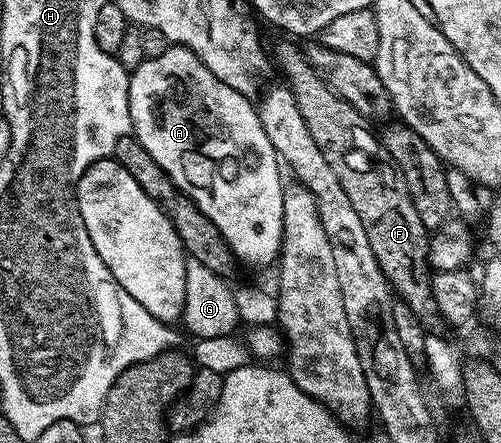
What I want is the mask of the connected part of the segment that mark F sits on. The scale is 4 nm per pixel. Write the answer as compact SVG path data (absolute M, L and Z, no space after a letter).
M282 40L286 41L280 42L274 53L272 49L273 60L274 57L278 60L278 65L286 76L285 84L296 99L296 107L300 107L300 115L304 115L308 135L316 139L320 155L328 159L328 167L332 167L336 179L340 179L340 187L344 187L356 215L360 215L360 223L364 223L364 232L368 235L372 255L376 255L376 263L380 263L380 271L384 271L391 288L401 301L412 307L416 319L420 319L427 330L443 328L444 322L438 313L430 286L431 234L416 211L404 175L382 145L379 134L370 130L373 128L360 115L360 111L356 111L352 103L340 99L340 95L330 90L328 83L324 83L324 79L320 79L320 75L316 75L316 71L308 63L305 52L294 46L297 44L293 40Z

